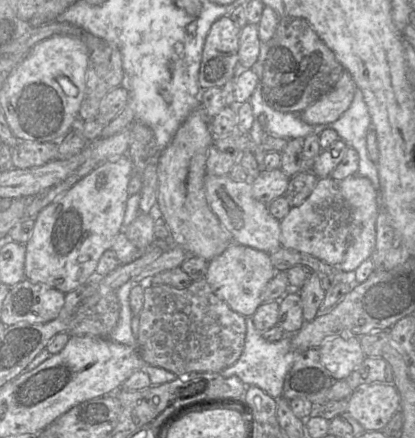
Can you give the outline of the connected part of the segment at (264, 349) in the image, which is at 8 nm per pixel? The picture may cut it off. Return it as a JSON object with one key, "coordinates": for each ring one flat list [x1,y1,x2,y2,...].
{"coordinates":[[245,317,246,337,244,349,239,359,231,366,221,370,219,374,224,378,238,377,247,386,256,386,270,397,276,399,283,395,283,384,286,374,291,369,297,352,291,348,290,335,277,342,268,342,262,337,251,317]]}

